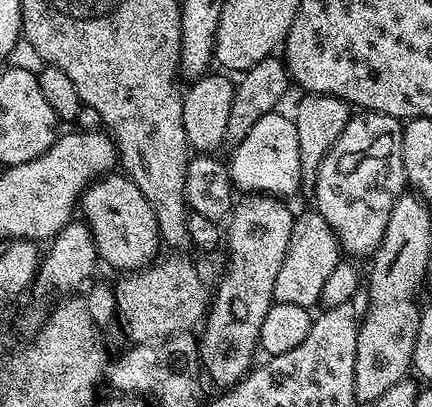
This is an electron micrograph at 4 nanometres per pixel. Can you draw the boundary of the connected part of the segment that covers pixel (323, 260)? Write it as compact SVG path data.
M308 208L304 214L295 214L293 232L289 236L289 248L285 252L285 260L281 260L281 272L277 272L277 284L273 284L273 296L281 304L297 304L298 306L314 307L319 302L321 288L329 276L333 276L333 268L341 261L339 241L325 224L318 210Z

